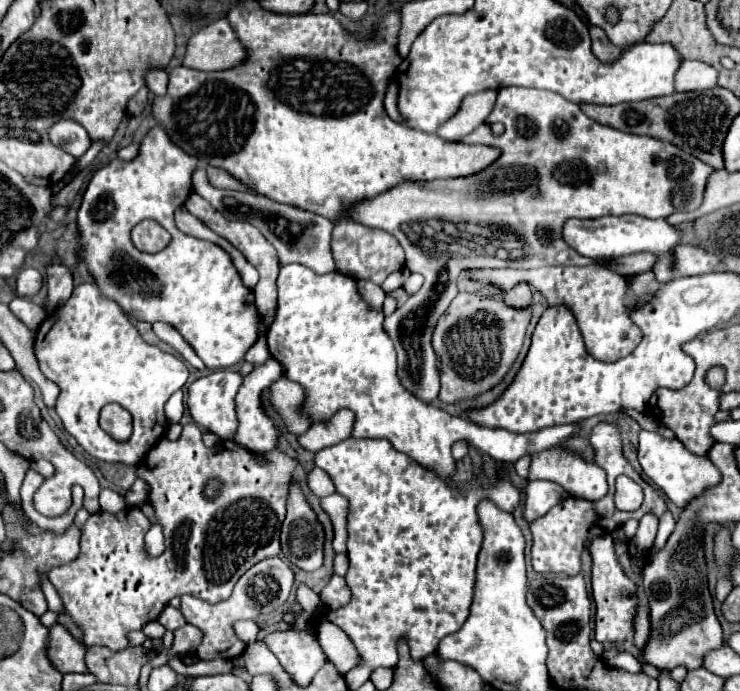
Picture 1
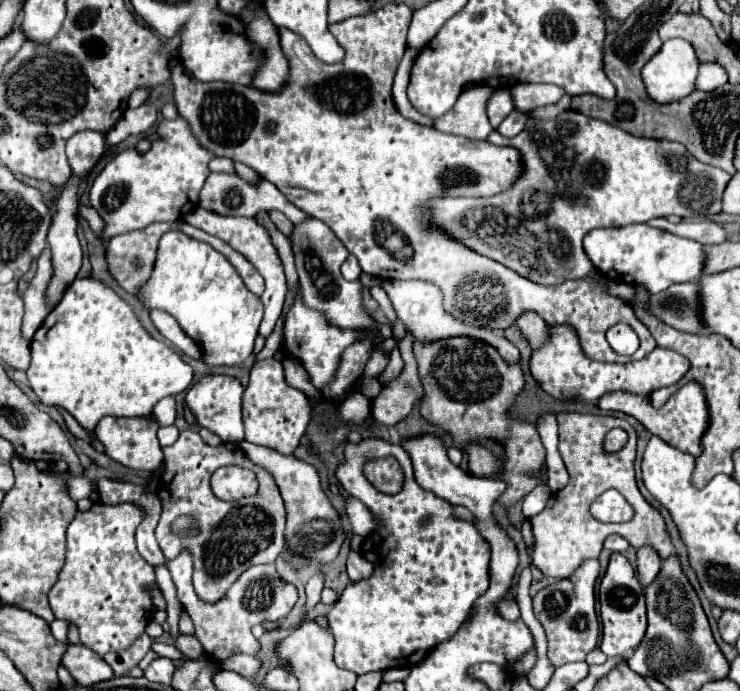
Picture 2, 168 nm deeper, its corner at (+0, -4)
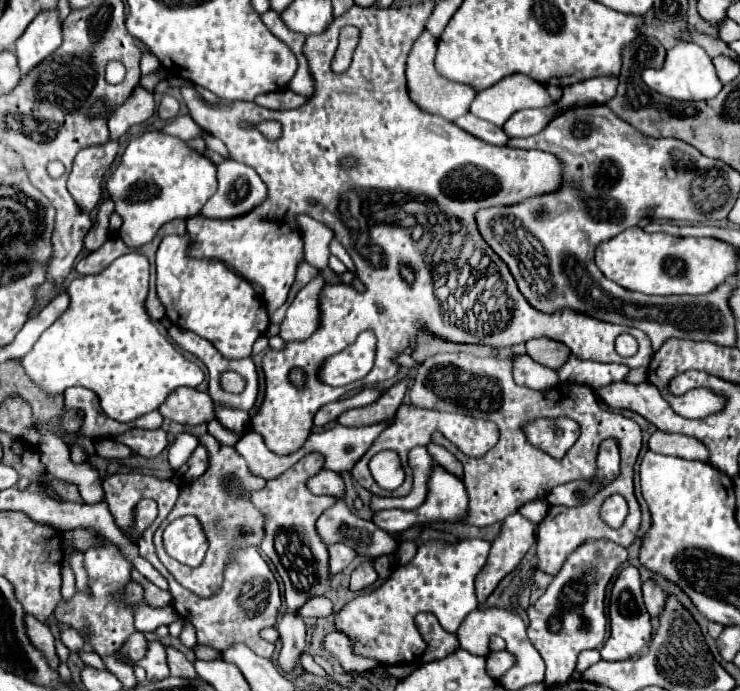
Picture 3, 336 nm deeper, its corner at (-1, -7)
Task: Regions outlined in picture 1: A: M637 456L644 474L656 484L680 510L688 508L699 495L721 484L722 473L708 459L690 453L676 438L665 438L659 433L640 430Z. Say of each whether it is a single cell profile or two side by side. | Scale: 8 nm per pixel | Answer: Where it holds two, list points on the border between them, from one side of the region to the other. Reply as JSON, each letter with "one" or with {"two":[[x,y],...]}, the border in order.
{"A":"one"}

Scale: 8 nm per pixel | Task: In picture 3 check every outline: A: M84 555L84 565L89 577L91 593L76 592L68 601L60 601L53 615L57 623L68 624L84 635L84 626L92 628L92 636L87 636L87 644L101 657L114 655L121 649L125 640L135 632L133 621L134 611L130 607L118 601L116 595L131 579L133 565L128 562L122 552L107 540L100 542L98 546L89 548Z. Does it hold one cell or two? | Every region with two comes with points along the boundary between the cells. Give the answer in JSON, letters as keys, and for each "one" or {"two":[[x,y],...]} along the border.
{"A":"one"}

